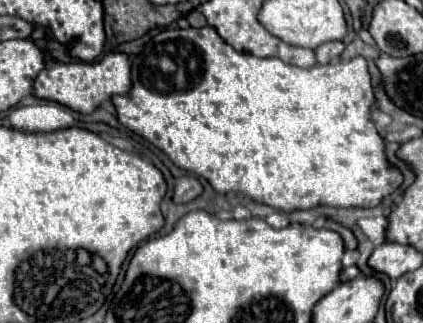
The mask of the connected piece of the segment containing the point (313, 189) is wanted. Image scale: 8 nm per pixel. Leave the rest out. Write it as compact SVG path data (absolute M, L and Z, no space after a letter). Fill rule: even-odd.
M204 26L200 30L188 28L166 28L160 34L156 34L146 46L146 50L134 58L132 62L132 94L112 96L112 104L116 106L116 118L120 124L124 124L128 130L136 132L144 140L158 146L166 156L182 170L192 172L196 176L202 176L210 182L210 186L220 192L240 192L256 202L268 204L282 212L294 212L294 210L310 210L316 206L338 206L338 208L372 208L378 206L380 200L388 194L392 194L402 184L402 174L396 168L390 168L386 154L384 154L384 140L380 138L376 126L370 120L370 108L374 104L372 84L366 60L362 56L352 58L348 62L340 64L326 64L326 66L312 66L312 68L298 68L292 64L282 62L280 58L258 58L252 54L236 52L230 48L212 26Z

